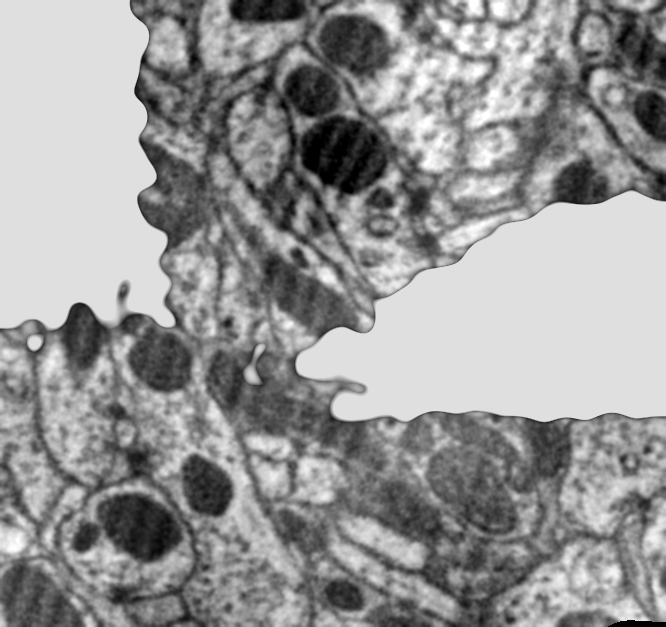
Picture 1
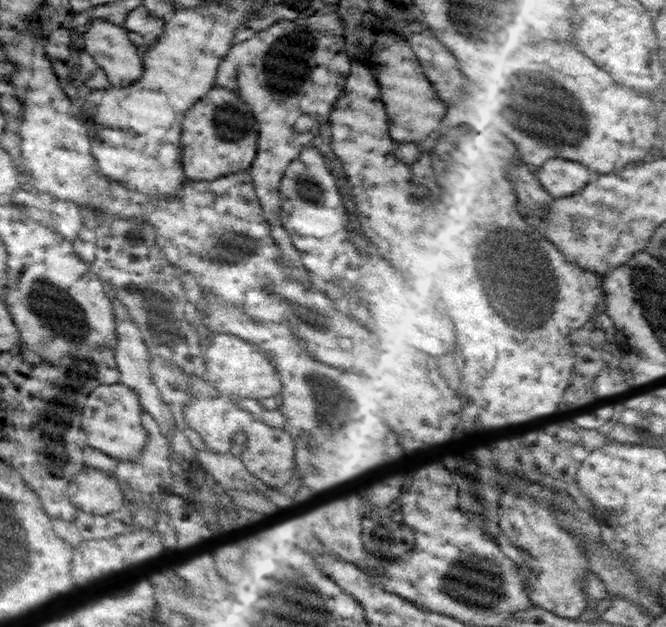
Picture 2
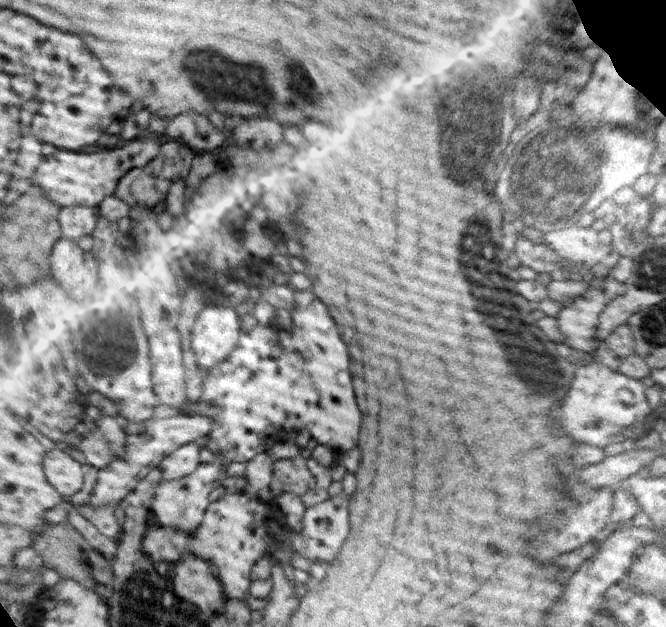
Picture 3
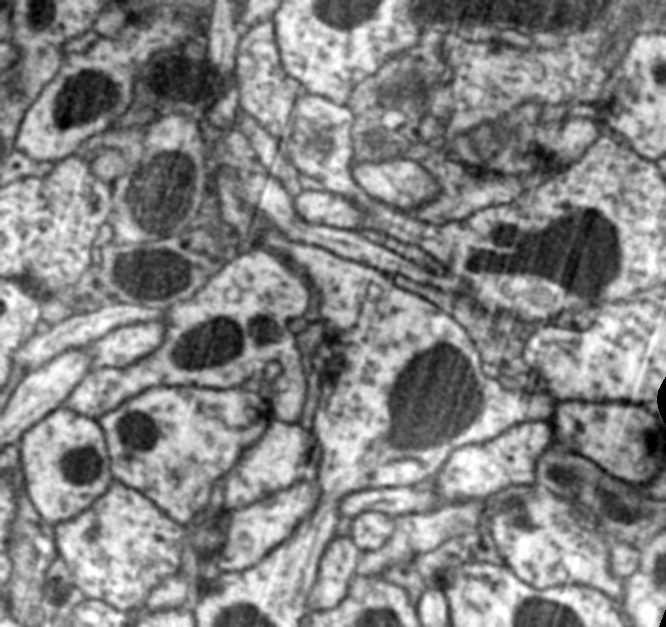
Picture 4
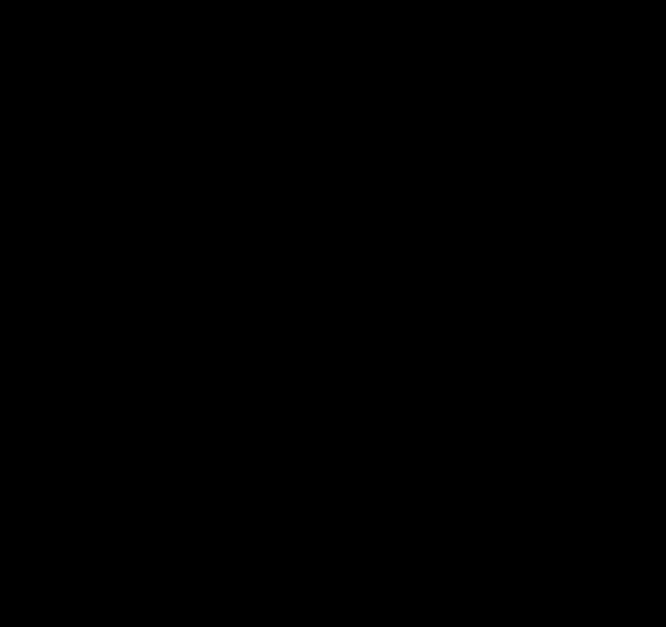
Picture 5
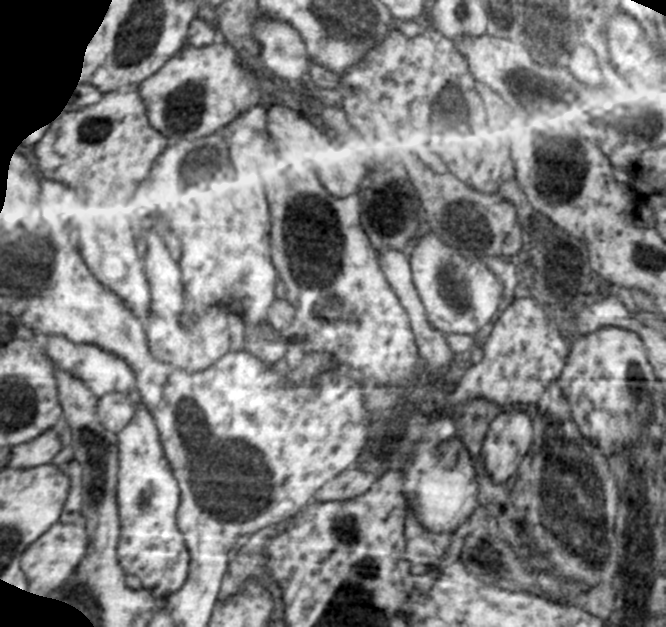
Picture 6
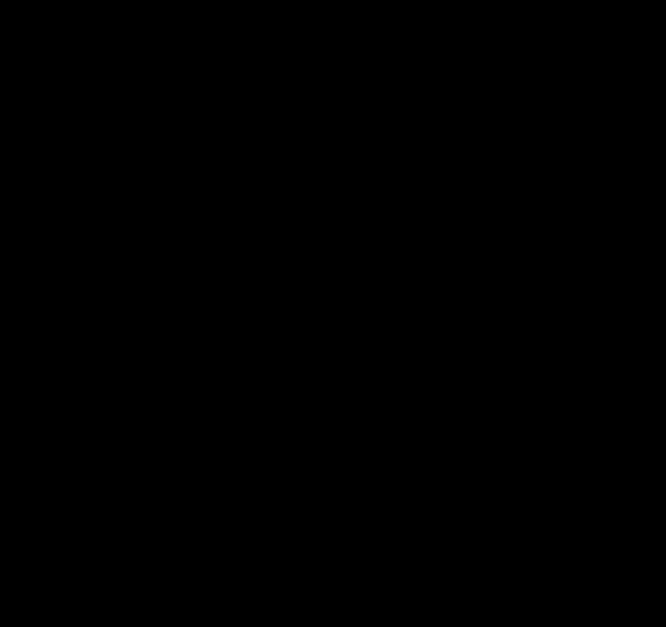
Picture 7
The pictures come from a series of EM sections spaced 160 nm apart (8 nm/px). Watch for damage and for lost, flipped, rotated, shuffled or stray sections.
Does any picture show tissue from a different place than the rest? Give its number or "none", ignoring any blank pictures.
3

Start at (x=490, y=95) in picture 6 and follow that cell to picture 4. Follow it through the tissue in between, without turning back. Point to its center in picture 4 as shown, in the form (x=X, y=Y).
(x=16, y=164)

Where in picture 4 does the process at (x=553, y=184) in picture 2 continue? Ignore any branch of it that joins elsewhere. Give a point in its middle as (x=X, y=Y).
(x=369, y=530)

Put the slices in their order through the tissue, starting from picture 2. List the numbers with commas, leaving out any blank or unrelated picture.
2, 1, 6, 4

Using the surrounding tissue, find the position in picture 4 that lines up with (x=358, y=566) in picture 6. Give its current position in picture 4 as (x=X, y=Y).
(x=503, y=250)

